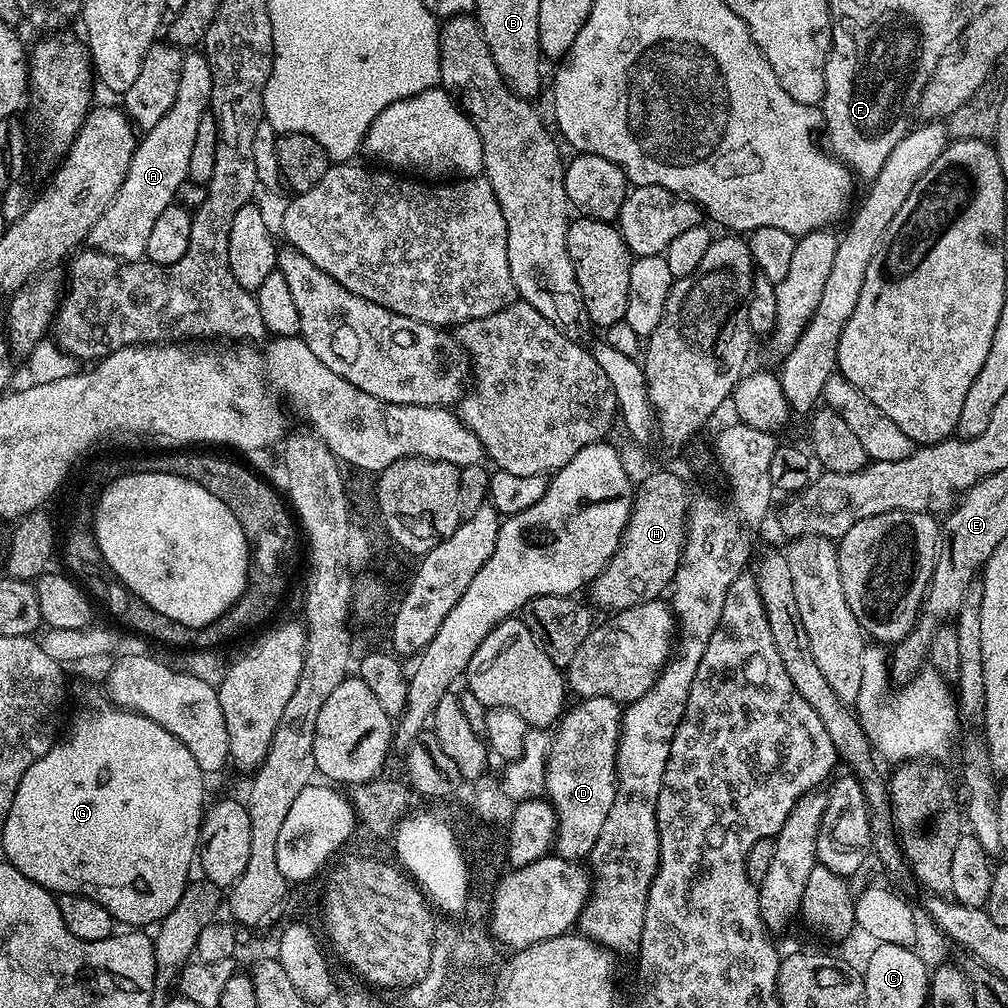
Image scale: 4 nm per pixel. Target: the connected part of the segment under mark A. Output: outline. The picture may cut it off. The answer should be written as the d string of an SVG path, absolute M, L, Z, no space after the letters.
M189 51L184 58L182 78L178 78L178 98L174 98L174 106L162 114L158 126L143 133L130 162L126 182L122 182L122 190L118 190L106 214L102 214L102 218L94 222L94 230L90 230L87 243L95 251L118 256L124 262L145 259L146 241L150 238L150 230L158 214L174 203L178 186L188 179L190 149L198 135L198 122L202 122L211 103L212 71L208 60L203 51Z

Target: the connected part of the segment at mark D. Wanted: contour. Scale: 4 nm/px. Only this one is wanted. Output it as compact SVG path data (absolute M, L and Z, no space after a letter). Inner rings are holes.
M610 698L581 699L576 703L580 704L573 708L571 705L555 729L548 769L544 771L544 790L556 810L555 855L580 862L591 857L594 842L598 842L598 834L606 826L606 814L614 806L622 708Z

